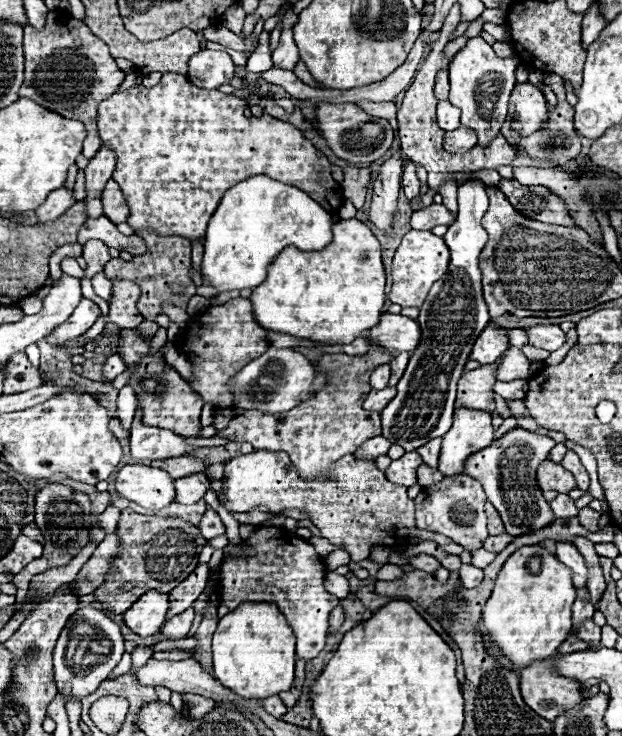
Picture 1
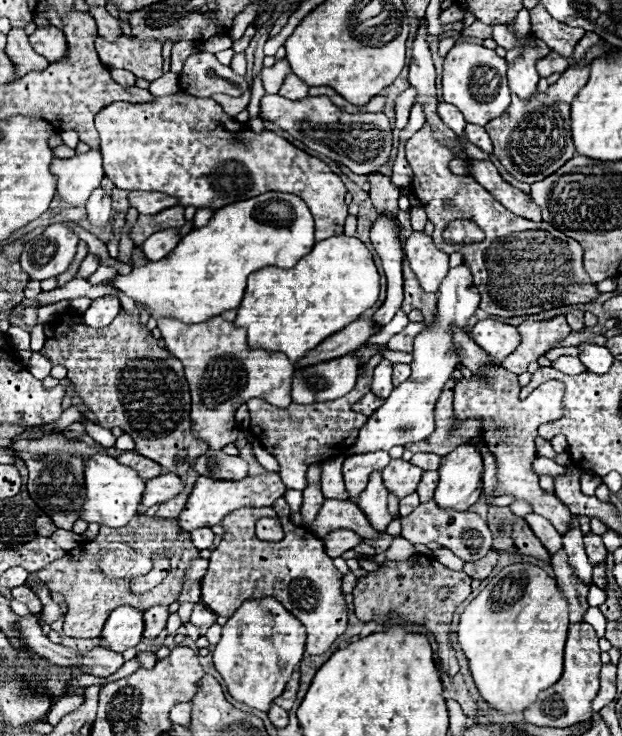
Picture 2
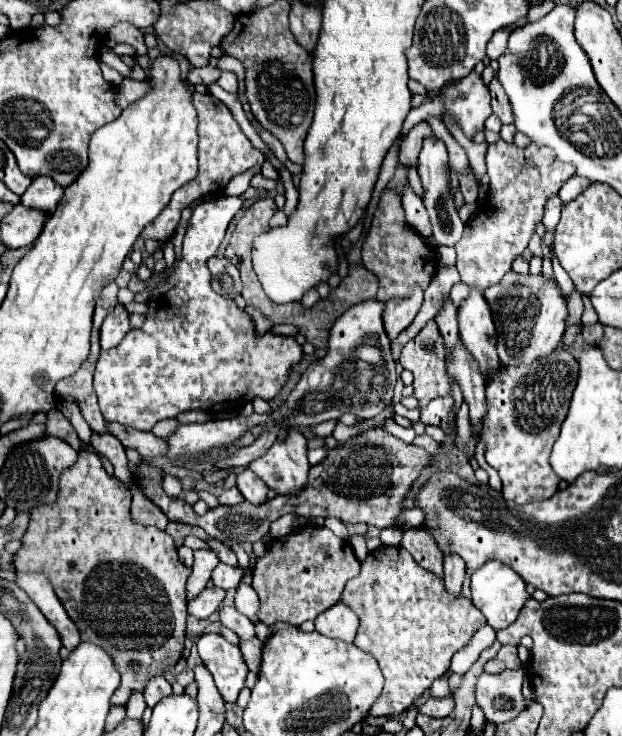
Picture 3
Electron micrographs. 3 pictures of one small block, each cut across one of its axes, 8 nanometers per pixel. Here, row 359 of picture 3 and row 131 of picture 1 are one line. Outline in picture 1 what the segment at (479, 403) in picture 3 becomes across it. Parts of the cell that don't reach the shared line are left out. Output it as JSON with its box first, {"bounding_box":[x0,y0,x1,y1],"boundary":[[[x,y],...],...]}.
{"bounding_box":[444,126,476,154],"boundary":[[[460,126],[460,130],[452,130],[452,134],[446,134],[444,138],[444,150],[450,154],[464,154],[474,146],[476,146],[476,134],[472,134],[472,130],[464,126]]]}

